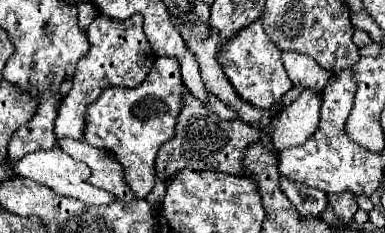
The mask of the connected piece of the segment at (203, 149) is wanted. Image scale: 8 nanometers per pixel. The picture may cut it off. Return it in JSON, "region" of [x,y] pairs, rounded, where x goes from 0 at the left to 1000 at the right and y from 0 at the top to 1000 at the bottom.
{"region":[[[499,395],[478,403],[478,438],[462,489],[457,524],[457,575],[442,609],[421,618],[405,678],[405,798],[379,841],[379,867],[410,901],[426,850],[426,781],[447,764],[462,730],[494,721],[494,730],[556,730],[556,738],[592,738],[592,747],[623,747],[629,738],[629,678],[634,644],[649,609],[670,601],[675,558],[660,541],[634,532],[629,515],[577,515],[561,498],[540,455],[530,455],[525,429],[504,421]]]}

